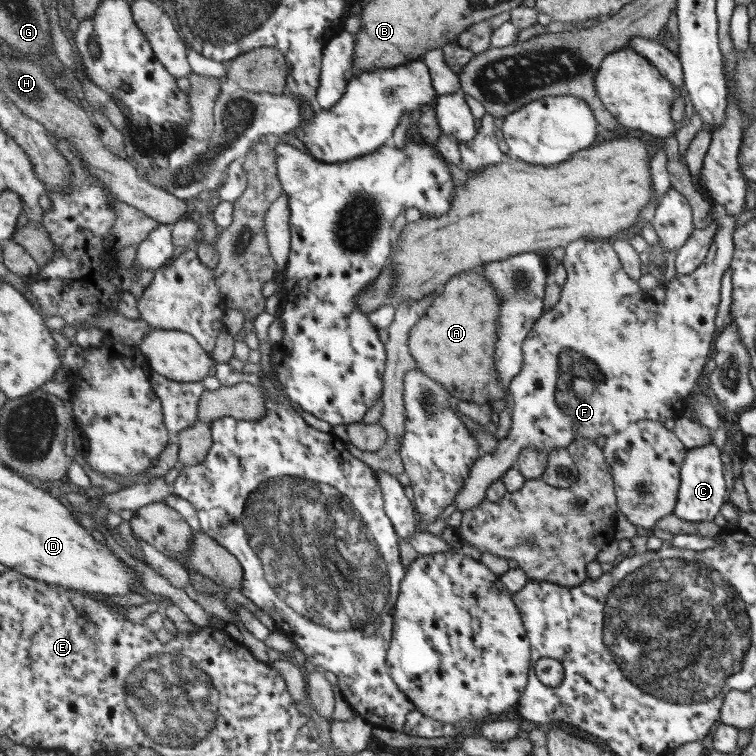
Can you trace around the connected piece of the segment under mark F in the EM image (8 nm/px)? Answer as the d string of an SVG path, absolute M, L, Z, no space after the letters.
M709 199L709 204L711 217L718 228L703 263L691 274L678 276L666 283L664 299L659 303L645 296L635 308L635 294L639 292L643 296L643 292L621 270L620 260L617 260L619 256L615 256L616 252L605 244L605 240L580 239L565 248L561 264L568 273L568 281L563 286L557 306L545 312L528 335L524 343L524 368L510 386L513 413L509 433L501 439L493 454L483 454L473 466L471 477L455 502L462 513L488 498L489 486L500 481L509 468L516 467L525 448L567 449L581 437L593 440L599 434L606 437L638 420L663 423L683 415L695 380L711 356L711 340L717 333L714 320L721 276L730 266L734 249L734 217L726 216L724 209L713 199Z

